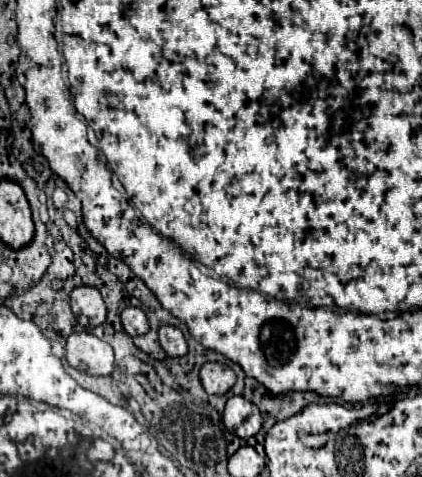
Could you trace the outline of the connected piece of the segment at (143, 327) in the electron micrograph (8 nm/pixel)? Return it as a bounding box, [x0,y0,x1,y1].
[121,306,149,336]

